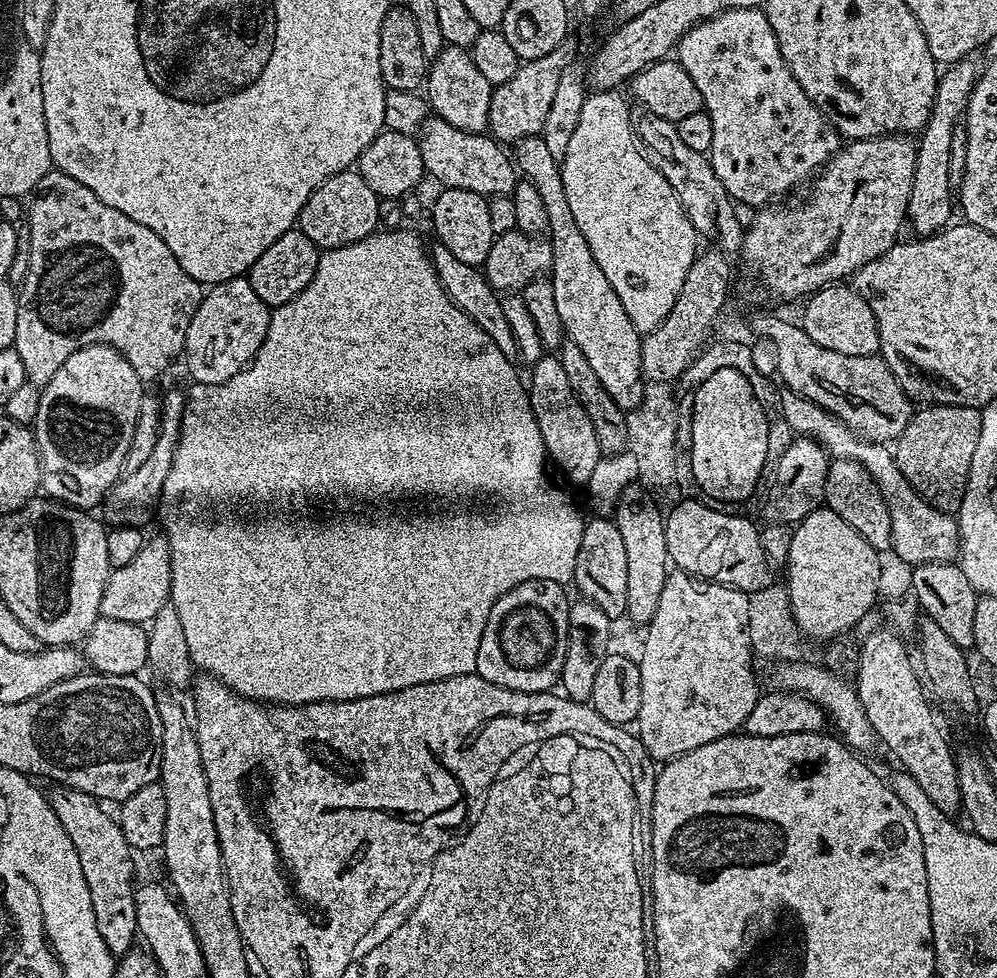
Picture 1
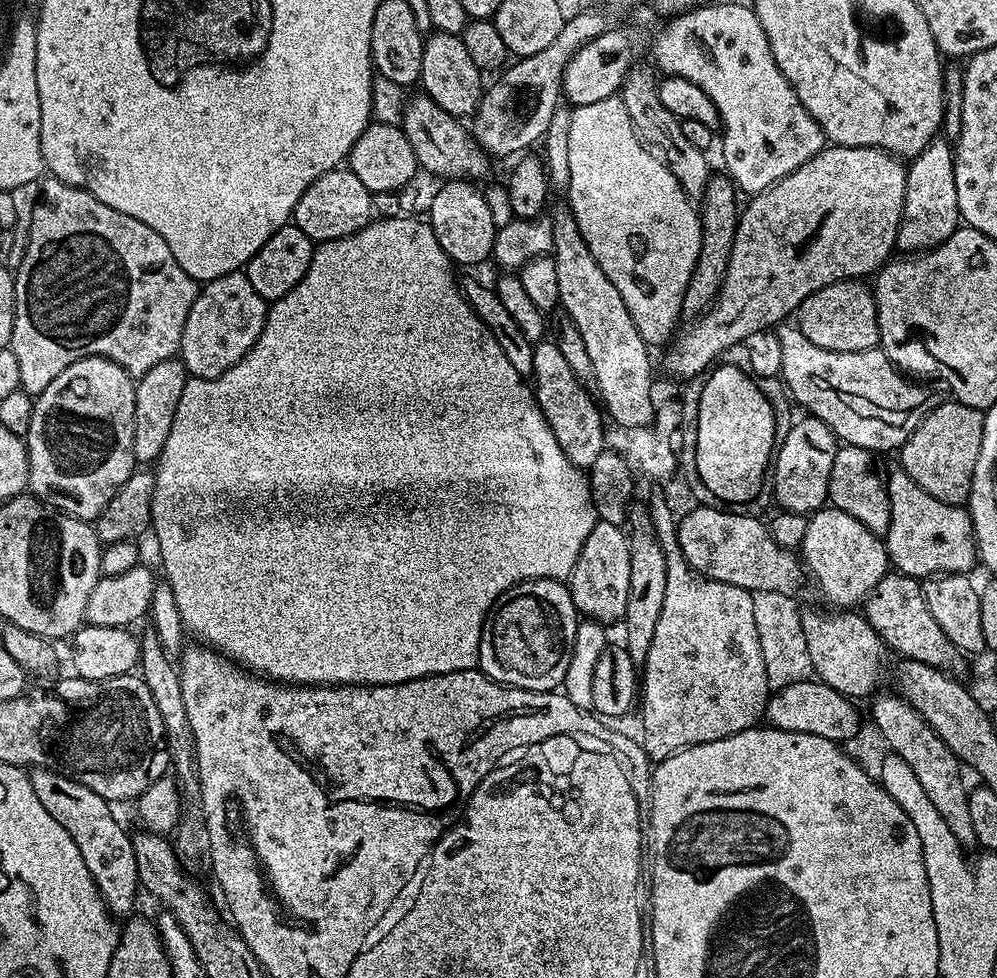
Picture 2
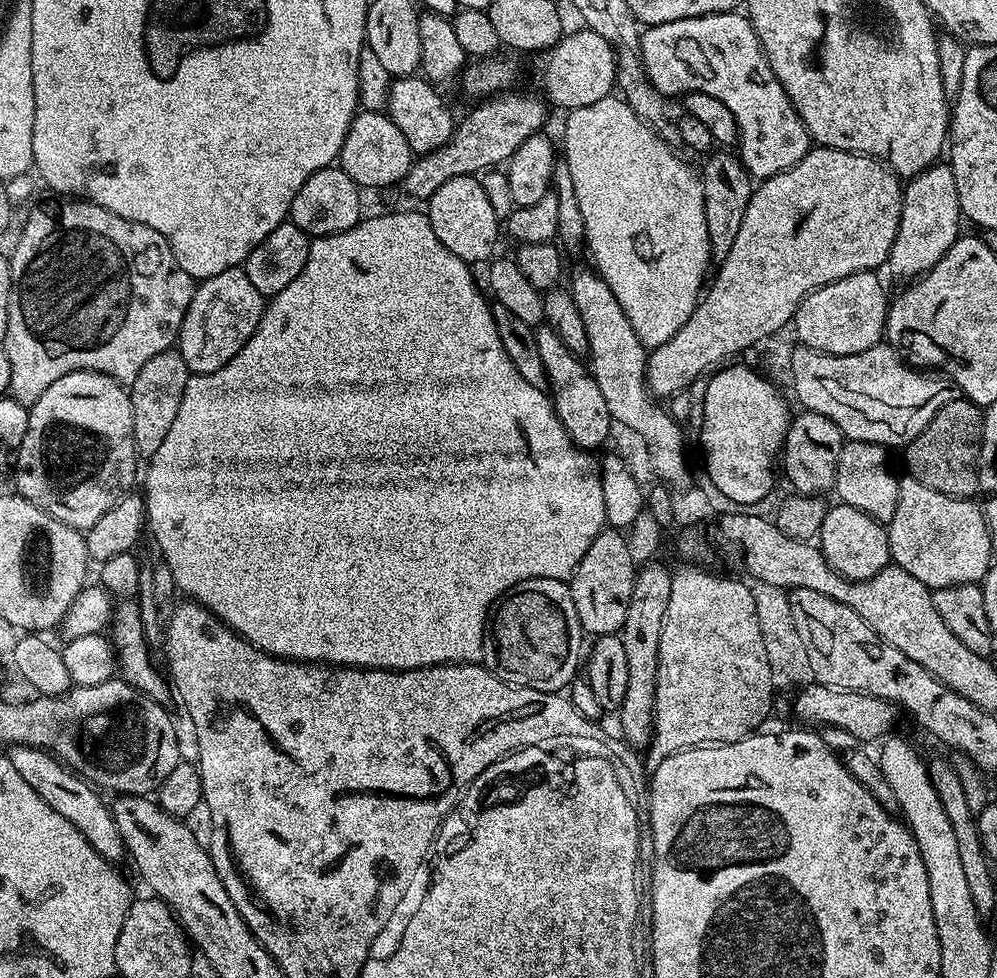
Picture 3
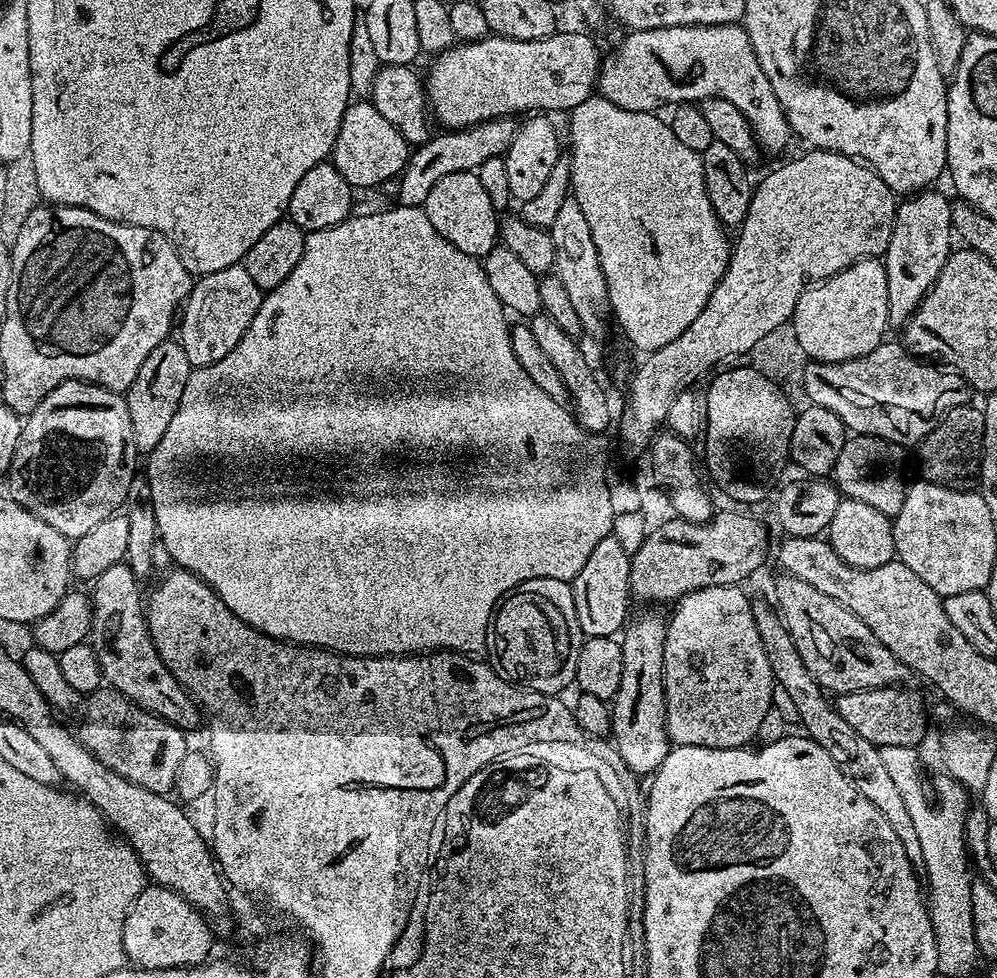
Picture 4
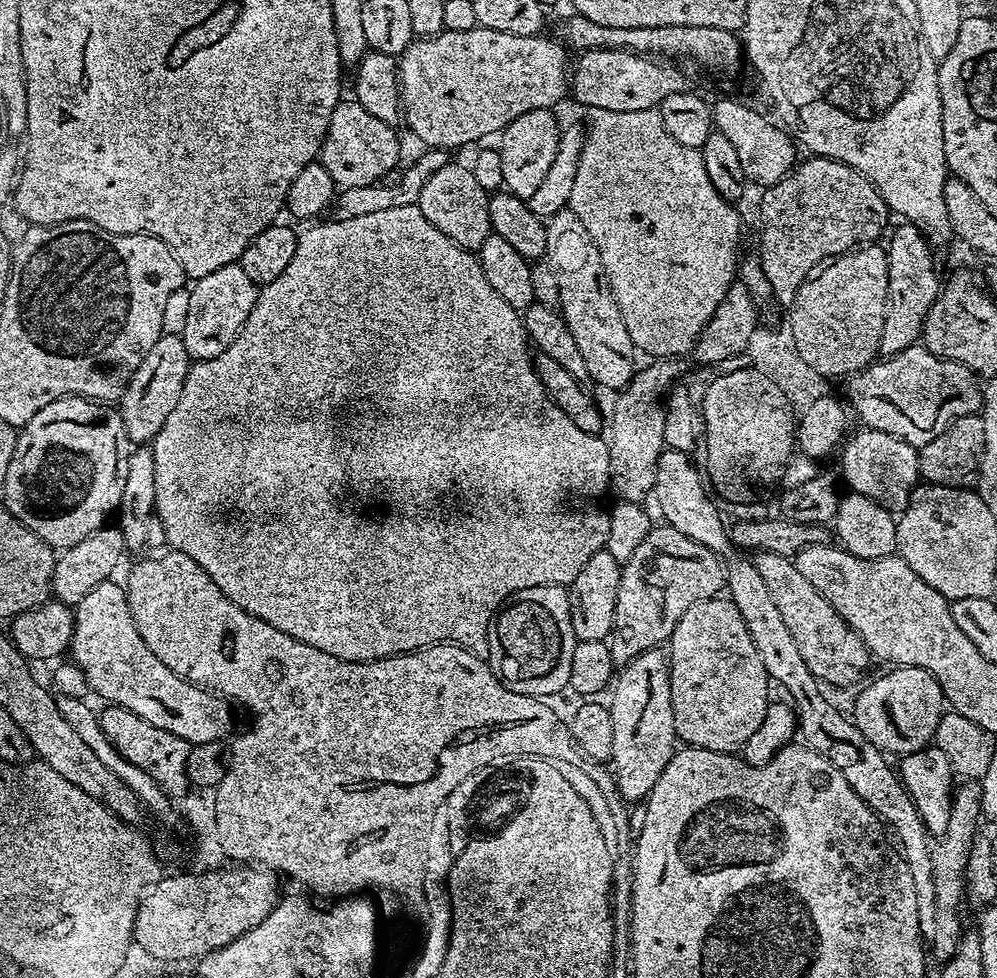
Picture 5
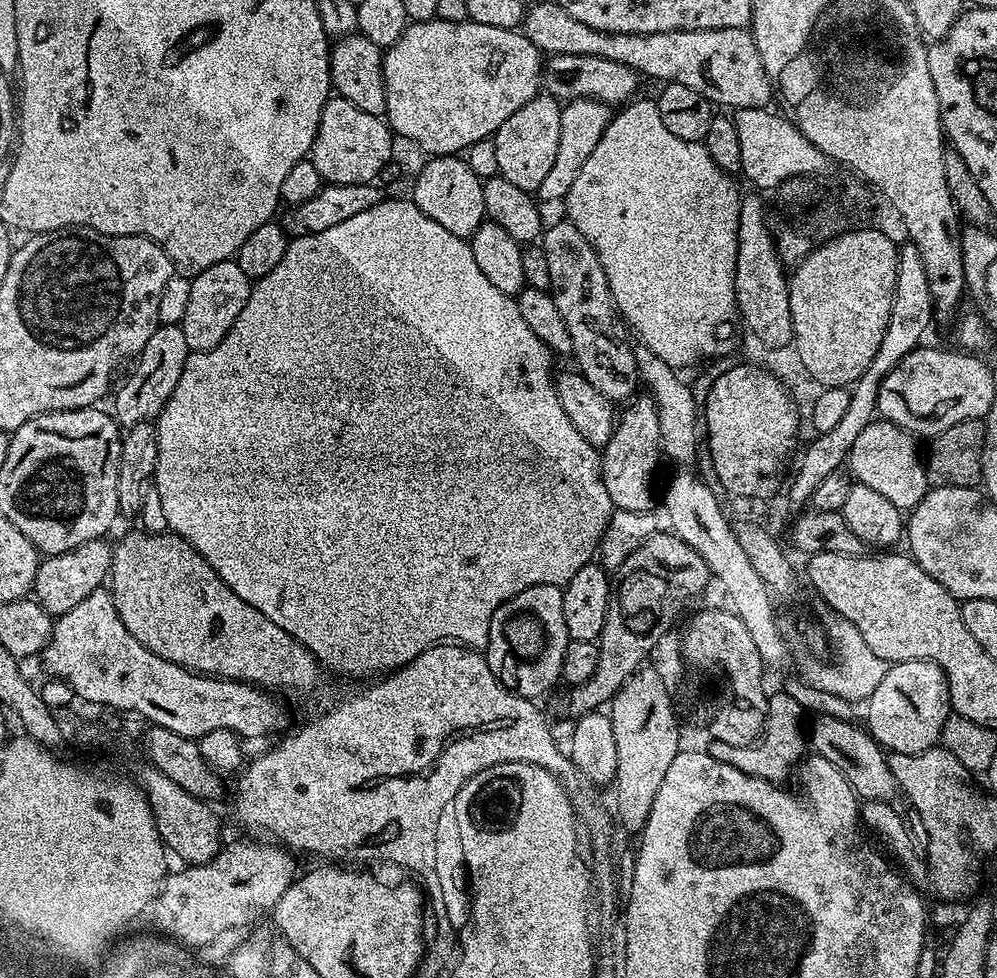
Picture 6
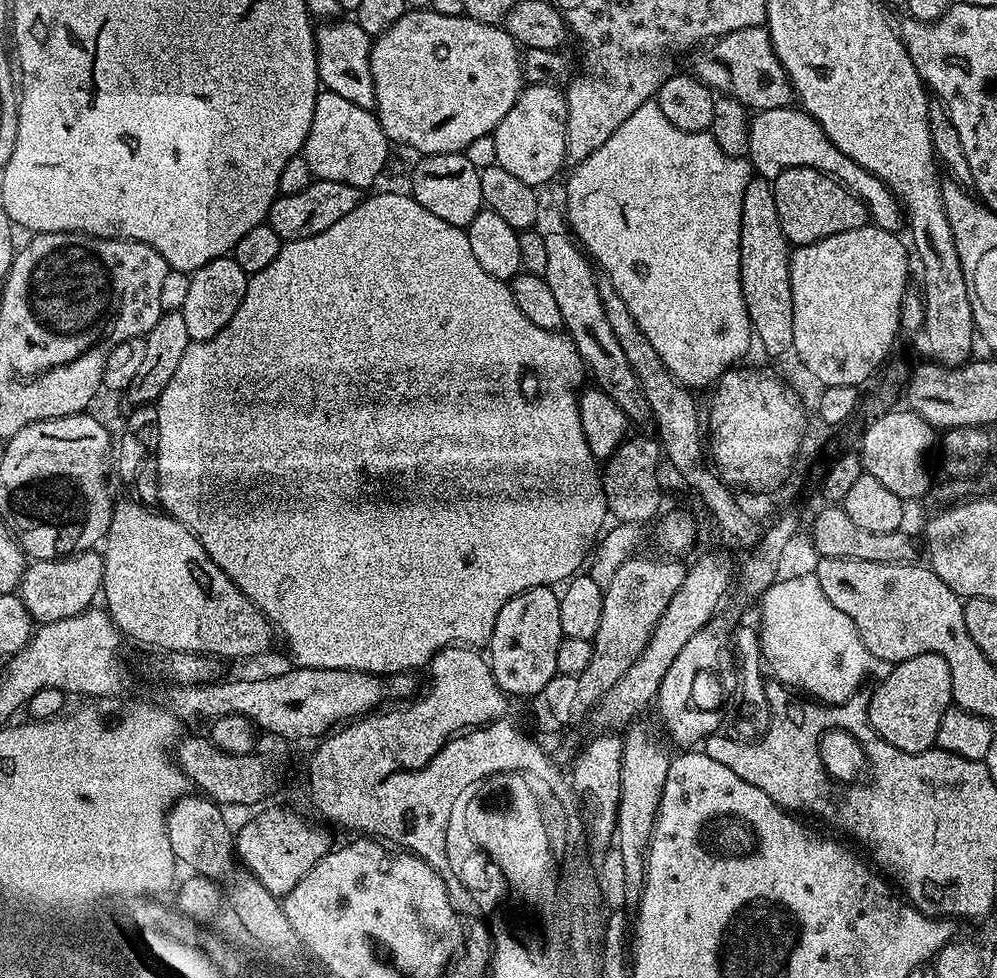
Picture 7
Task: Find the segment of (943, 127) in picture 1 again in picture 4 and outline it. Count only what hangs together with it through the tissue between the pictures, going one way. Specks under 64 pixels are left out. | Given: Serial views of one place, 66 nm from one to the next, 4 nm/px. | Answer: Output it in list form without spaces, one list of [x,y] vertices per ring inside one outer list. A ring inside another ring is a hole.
[[[925,190],[901,199],[896,205],[896,221],[890,234],[890,246],[884,251],[882,263],[886,270],[886,306],[888,307],[888,327],[892,330],[903,329],[908,319],[918,310],[922,298],[934,286],[938,274],[942,274],[942,266],[946,266],[949,256],[954,251],[954,233],[952,230],[951,199],[947,200],[937,190]]]

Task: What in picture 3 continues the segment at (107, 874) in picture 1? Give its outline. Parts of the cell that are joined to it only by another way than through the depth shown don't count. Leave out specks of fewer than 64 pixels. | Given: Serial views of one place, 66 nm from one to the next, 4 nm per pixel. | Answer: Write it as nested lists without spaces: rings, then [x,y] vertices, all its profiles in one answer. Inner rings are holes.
[[[13,744],[6,752],[8,761],[22,774],[22,779],[28,783],[30,790],[42,798],[52,810],[58,810],[62,818],[66,818],[83,834],[86,842],[94,846],[94,850],[103,860],[117,862],[125,859],[126,849],[122,842],[122,834],[118,834],[118,826],[112,817],[111,807],[106,803],[99,791],[83,776],[72,771],[51,752],[40,748],[28,748],[24,744]]]

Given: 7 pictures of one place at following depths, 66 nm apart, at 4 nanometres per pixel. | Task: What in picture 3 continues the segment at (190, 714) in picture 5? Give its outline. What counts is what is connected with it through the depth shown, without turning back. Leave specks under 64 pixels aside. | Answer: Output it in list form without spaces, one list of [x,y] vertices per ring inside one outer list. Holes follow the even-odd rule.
[[[132,552],[126,554],[118,554],[114,558],[103,561],[99,565],[100,577],[99,583],[107,588],[112,593],[113,597],[120,598],[120,596],[130,596],[130,600],[124,600],[115,605],[112,614],[112,623],[110,625],[110,639],[112,647],[116,650],[116,663],[118,665],[119,675],[130,686],[134,686],[142,694],[146,694],[151,700],[158,700],[161,702],[167,701],[170,684],[158,669],[152,665],[153,653],[147,644],[147,640],[143,634],[142,619],[139,618],[139,606],[135,599],[138,592],[138,574],[141,568],[141,561],[135,560],[135,555]]]

